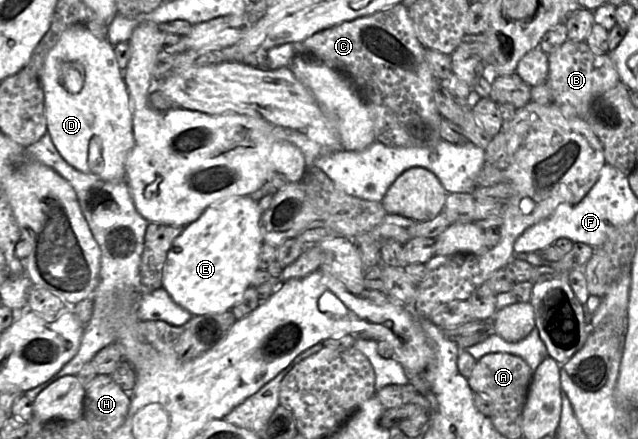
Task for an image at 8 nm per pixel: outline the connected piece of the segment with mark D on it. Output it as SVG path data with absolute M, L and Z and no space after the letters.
M80 24L65 29L49 51L40 75L45 99L47 132L53 144L71 166L104 180L126 179L126 160L134 145L133 117L129 92L108 39L94 35Z

